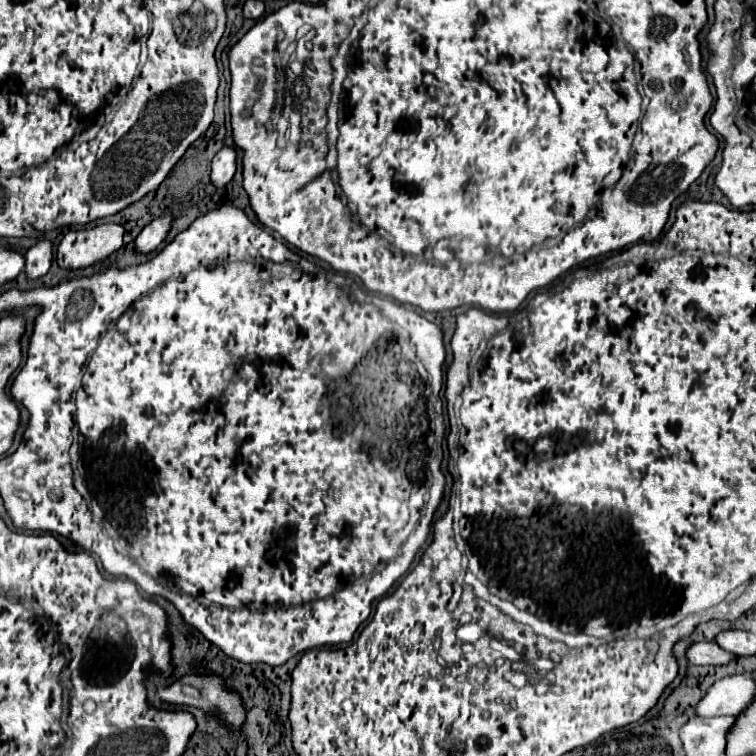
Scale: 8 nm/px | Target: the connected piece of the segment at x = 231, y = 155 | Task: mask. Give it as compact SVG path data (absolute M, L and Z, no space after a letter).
M222 148L212 160L210 182L218 190L222 190L232 180L234 172L236 172L236 152L234 152L234 148Z

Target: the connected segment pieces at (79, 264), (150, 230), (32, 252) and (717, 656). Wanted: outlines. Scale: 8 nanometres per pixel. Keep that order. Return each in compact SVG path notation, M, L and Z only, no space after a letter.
M102 224L92 230L68 232L56 250L56 264L70 270L94 266L122 246L122 236L124 228L120 224Z
M162 216L162 218L158 218L158 220L150 222L150 224L136 236L132 250L138 252L138 254L148 254L148 252L152 252L154 248L158 248L160 242L166 238L166 234L168 234L168 230L170 230L170 222L172 222L170 216Z
M42 240L26 252L24 274L28 280L38 280L48 272L50 264L52 264L52 244L48 240Z
M694 642L686 650L686 658L690 664L716 666L716 664L726 664L726 660L732 660L734 656L726 650L722 650L716 642Z

